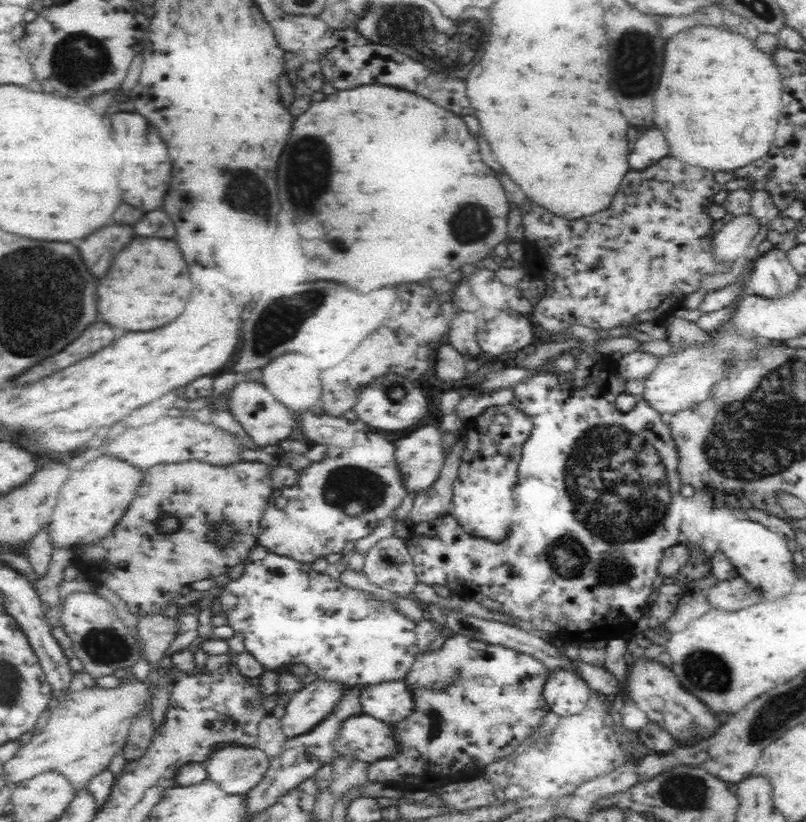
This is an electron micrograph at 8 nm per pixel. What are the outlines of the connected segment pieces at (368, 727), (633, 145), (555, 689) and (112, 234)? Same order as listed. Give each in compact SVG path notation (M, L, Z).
M365 713L346 717L334 732L331 745L330 765L340 758L369 764L395 750L390 724Z
M632 130L632 134L628 134L628 138L630 138L630 150L632 150L629 167L636 172L642 172L642 170L654 166L661 158L669 156L668 144L658 130Z
M564 667L549 670L542 687L551 718L580 713L590 702L591 693L581 676Z
M106 226L80 242L78 252L82 262L86 262L88 272L98 278L108 270L112 258L128 244L128 240L132 240L130 226Z

